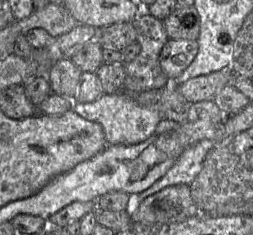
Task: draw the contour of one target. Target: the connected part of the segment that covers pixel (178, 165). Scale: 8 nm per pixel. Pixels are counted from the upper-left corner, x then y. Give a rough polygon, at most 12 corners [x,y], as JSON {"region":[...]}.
{"region":[[215,142],[187,147],[163,177],[131,207],[168,186],[190,186]]}

